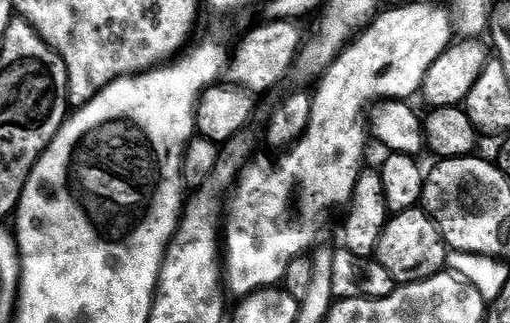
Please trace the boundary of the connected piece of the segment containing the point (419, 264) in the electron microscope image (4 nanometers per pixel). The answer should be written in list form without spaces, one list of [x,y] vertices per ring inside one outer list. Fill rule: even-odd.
[[[420,206],[396,212],[385,224],[377,242],[375,258],[387,273],[391,273],[394,284],[422,282],[446,270],[447,248],[441,230],[433,218]]]

